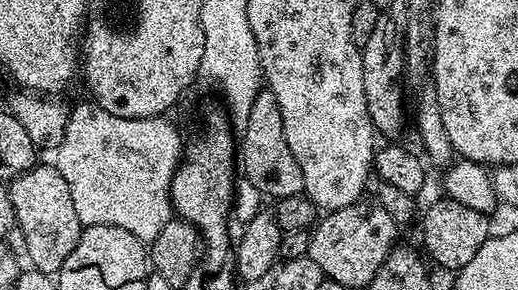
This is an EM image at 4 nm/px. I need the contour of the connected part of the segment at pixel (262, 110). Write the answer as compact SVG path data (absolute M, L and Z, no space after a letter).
M268 88L257 91L255 102L251 104L251 114L245 121L245 129L239 134L239 170L261 194L272 200L290 198L305 193L303 172L287 148L287 136L283 132L283 116L279 112L279 100Z

